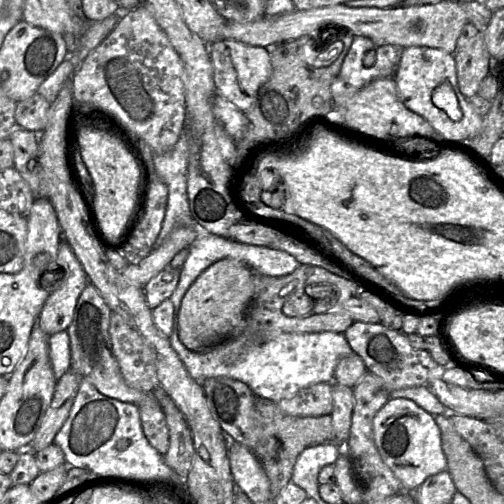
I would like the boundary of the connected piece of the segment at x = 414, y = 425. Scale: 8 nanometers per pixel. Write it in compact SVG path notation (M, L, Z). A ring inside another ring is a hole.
M390 398L378 411L373 419L373 439L381 458L399 479L404 491L416 491L428 477L447 471L435 416L409 399Z

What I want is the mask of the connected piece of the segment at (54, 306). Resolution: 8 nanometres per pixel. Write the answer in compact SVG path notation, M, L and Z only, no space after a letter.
M63 237L58 247L56 264L60 269L52 269L53 278L47 282L50 284L50 295L38 316L39 327L49 337L68 329L77 300L89 282L79 260Z

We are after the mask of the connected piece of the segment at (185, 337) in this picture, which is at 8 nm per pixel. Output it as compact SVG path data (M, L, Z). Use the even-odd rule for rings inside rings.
M232 258L216 261L205 269L184 295L178 315L178 335L191 351L209 352L226 335L234 336L243 327L243 320L254 294L252 270Z

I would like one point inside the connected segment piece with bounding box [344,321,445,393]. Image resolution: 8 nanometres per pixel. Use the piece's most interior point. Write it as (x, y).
(387, 353)

